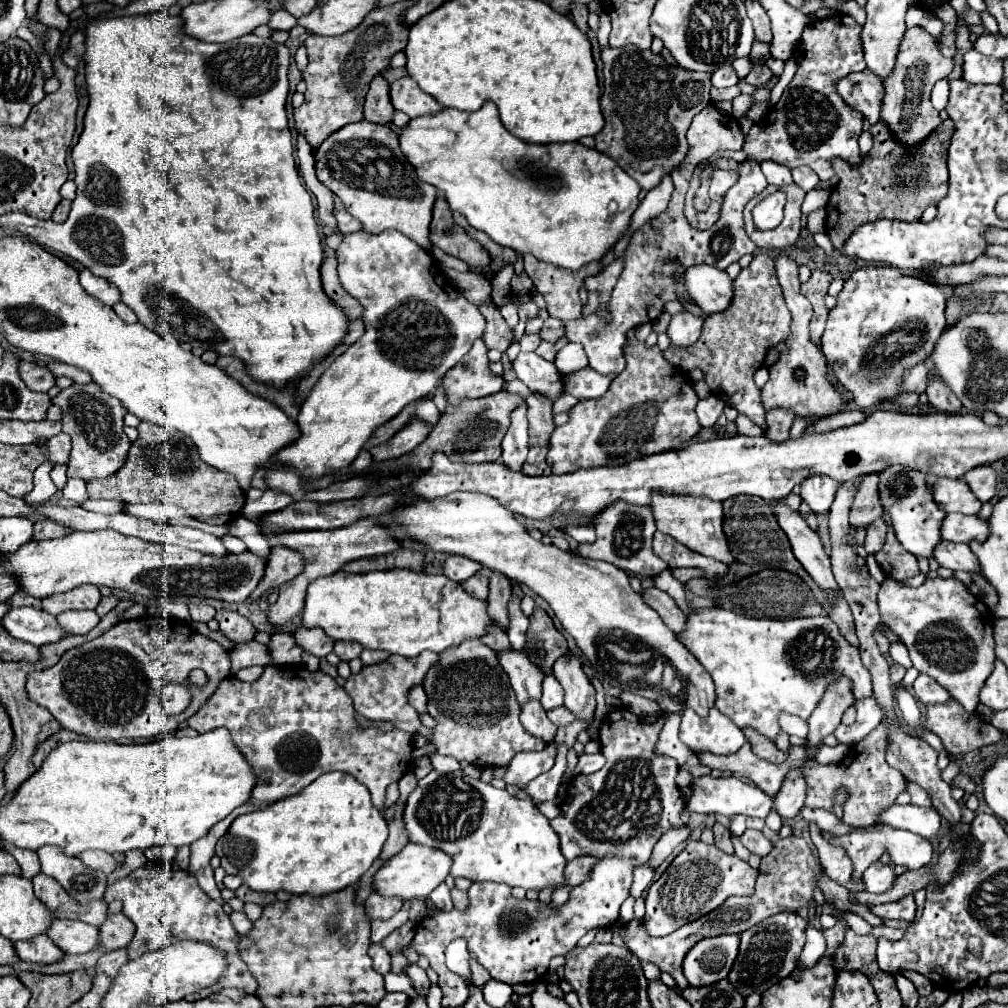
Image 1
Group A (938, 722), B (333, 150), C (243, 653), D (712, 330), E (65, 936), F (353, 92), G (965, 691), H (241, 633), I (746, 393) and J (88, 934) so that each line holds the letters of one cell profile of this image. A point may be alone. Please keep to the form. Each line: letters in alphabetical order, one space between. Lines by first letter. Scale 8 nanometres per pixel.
A
B
C
D I
E J
F
G
H

